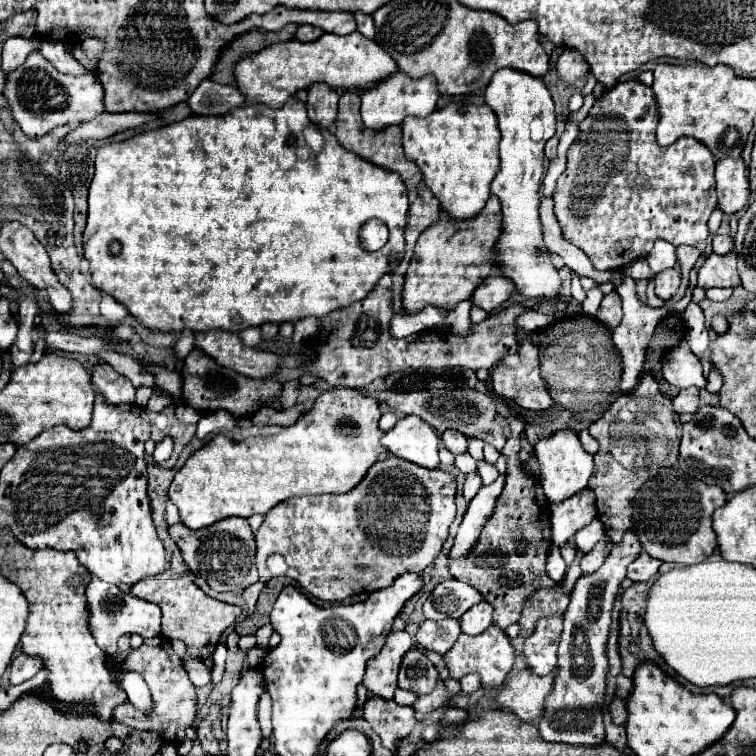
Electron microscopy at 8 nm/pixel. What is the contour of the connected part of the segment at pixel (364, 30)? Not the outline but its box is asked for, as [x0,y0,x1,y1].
[354,12,374,38]

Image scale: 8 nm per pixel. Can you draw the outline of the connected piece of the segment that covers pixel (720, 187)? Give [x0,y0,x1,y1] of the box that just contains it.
[716,158,748,212]

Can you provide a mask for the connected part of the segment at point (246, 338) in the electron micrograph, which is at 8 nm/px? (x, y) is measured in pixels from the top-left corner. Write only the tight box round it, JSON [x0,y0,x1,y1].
[238,326,260,346]

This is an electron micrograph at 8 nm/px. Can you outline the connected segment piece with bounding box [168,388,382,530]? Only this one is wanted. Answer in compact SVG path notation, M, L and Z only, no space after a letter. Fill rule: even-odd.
M350 388L326 390L316 398L306 414L302 414L292 426L284 426L274 436L250 436L242 442L236 442L224 434L216 434L176 472L168 488L168 498L178 506L182 522L188 528L198 530L228 516L250 518L252 514L266 514L276 504L294 496L348 492L364 478L366 470L378 460L378 454L382 452L378 420L380 406L374 398Z

